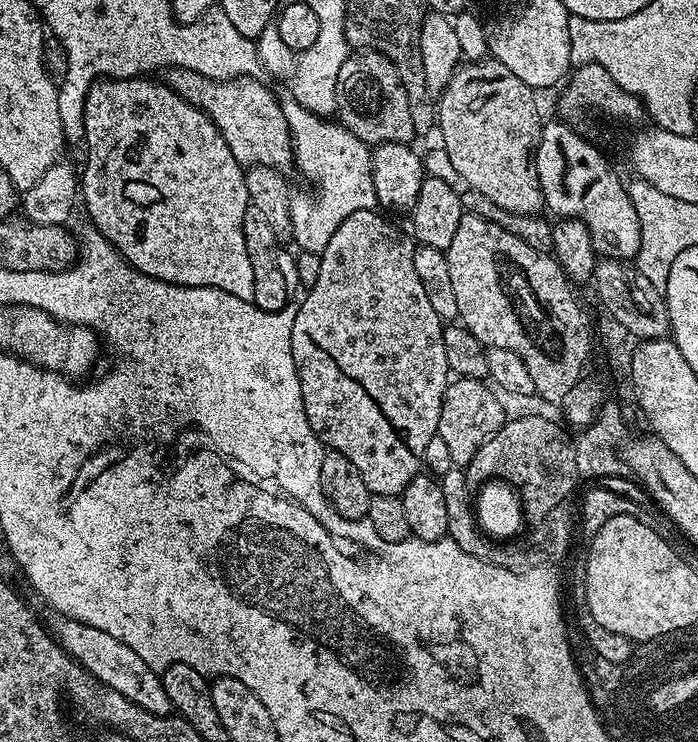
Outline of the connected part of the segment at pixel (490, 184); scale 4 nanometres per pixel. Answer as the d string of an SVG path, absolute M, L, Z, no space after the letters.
M485 58L461 63L436 104L442 146L465 185L486 194L502 210L523 216L537 215L545 207L536 173L536 147L542 127L536 96L533 88L522 78L514 78L502 62Z

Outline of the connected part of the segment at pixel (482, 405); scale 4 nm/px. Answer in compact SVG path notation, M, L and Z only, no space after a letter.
M456 378L449 383L442 398L442 414L438 418L436 435L446 442L453 465L468 465L470 458L478 454L478 446L482 446L482 442L490 439L504 425L504 404L495 394L484 380Z

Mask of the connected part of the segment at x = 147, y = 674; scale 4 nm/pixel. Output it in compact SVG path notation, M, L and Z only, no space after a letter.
M60 616L57 621L56 632L54 628L55 639L64 651L70 653L94 679L105 684L107 688L118 690L118 694L130 698L130 702L150 710L152 714L166 716L173 711L170 698L164 689L164 681L158 675L157 669L142 662L142 658L138 658L138 654L134 654L134 650L130 650L126 642L106 634L106 630L86 626L82 622L72 620L69 616Z

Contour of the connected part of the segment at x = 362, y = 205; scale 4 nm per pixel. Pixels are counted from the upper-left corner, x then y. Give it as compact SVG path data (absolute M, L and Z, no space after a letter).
M312 122L291 125L294 141L294 164L308 180L316 183L316 193L296 192L290 205L291 239L300 252L323 252L330 234L342 226L350 214L377 207L372 177L372 154L369 145L350 134L339 122Z

